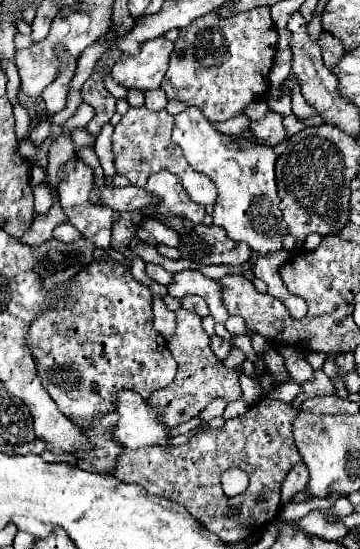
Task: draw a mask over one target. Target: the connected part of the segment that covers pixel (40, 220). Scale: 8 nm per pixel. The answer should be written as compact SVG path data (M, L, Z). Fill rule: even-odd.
M49 187L49 191L51 191L51 195L53 195L53 207L45 213L45 215L37 215L35 217L35 221L31 223L31 227L25 231L25 235L19 239L23 245L31 245L31 247L37 247L37 245L41 245L45 239L51 239L51 233L53 233L53 229L59 225L59 223L65 223L67 219L67 215L65 215L65 211L61 209L61 205L59 205L59 199L57 199L57 191L53 191L51 187Z

